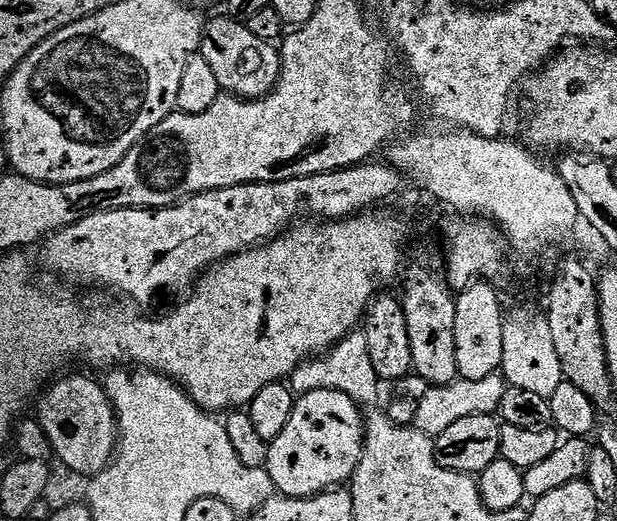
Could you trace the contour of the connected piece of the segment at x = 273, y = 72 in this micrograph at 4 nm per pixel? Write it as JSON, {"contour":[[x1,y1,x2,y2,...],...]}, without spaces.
{"contour":[[228,17,210,18,206,22,199,55,207,61,207,65,211,65,222,92,239,99,264,99,271,94,281,76,280,50,274,44,255,37,246,24]]}

